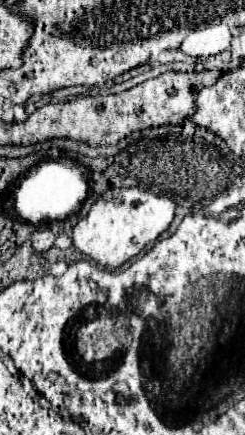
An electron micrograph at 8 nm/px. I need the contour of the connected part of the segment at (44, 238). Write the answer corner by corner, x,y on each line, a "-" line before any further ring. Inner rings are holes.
42,227
42,229
38,229
34,235
32,235
32,247
34,247
34,251
38,251
38,253
44,253
44,251
48,251
52,245
54,245
54,233
50,231
50,229
46,229
46,227

